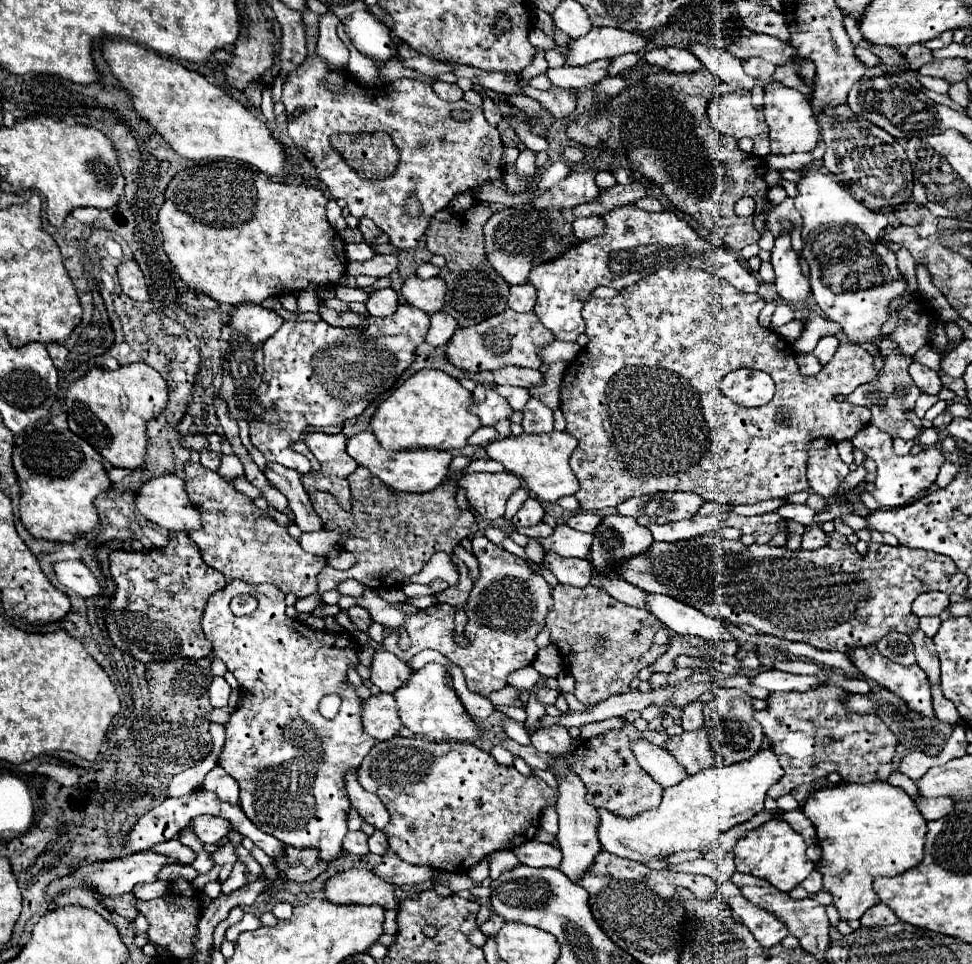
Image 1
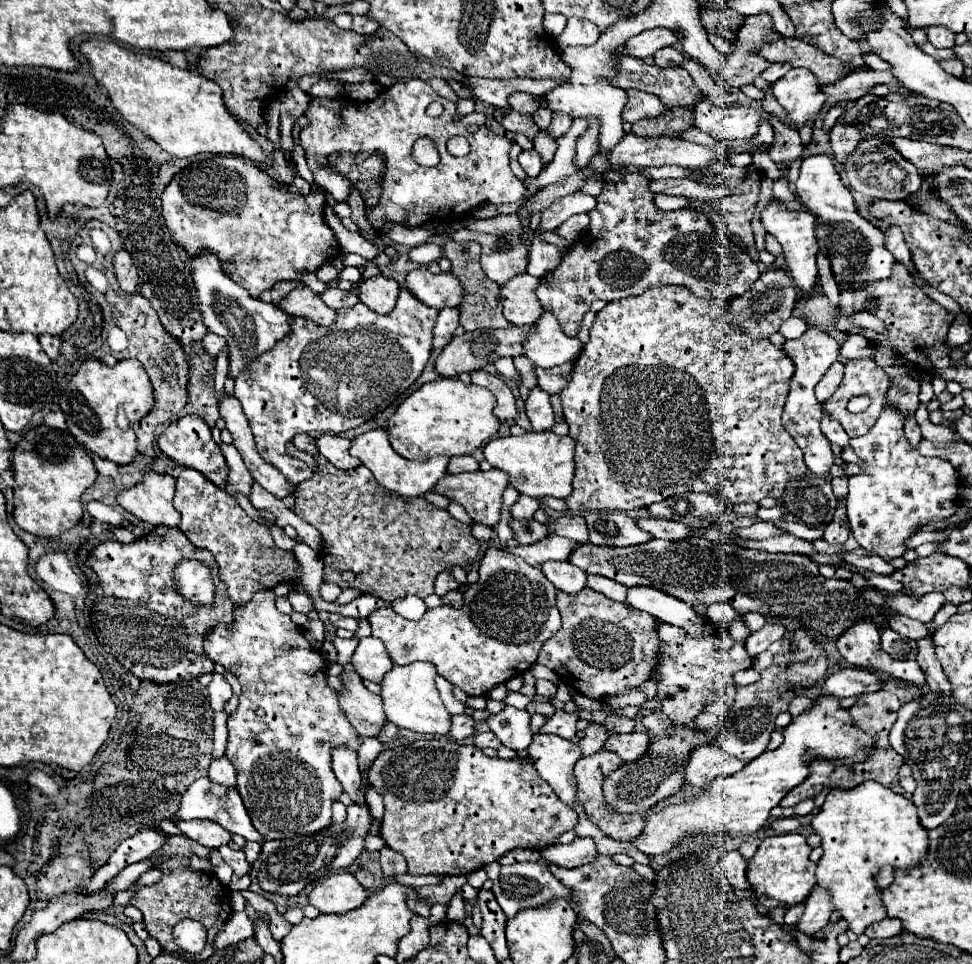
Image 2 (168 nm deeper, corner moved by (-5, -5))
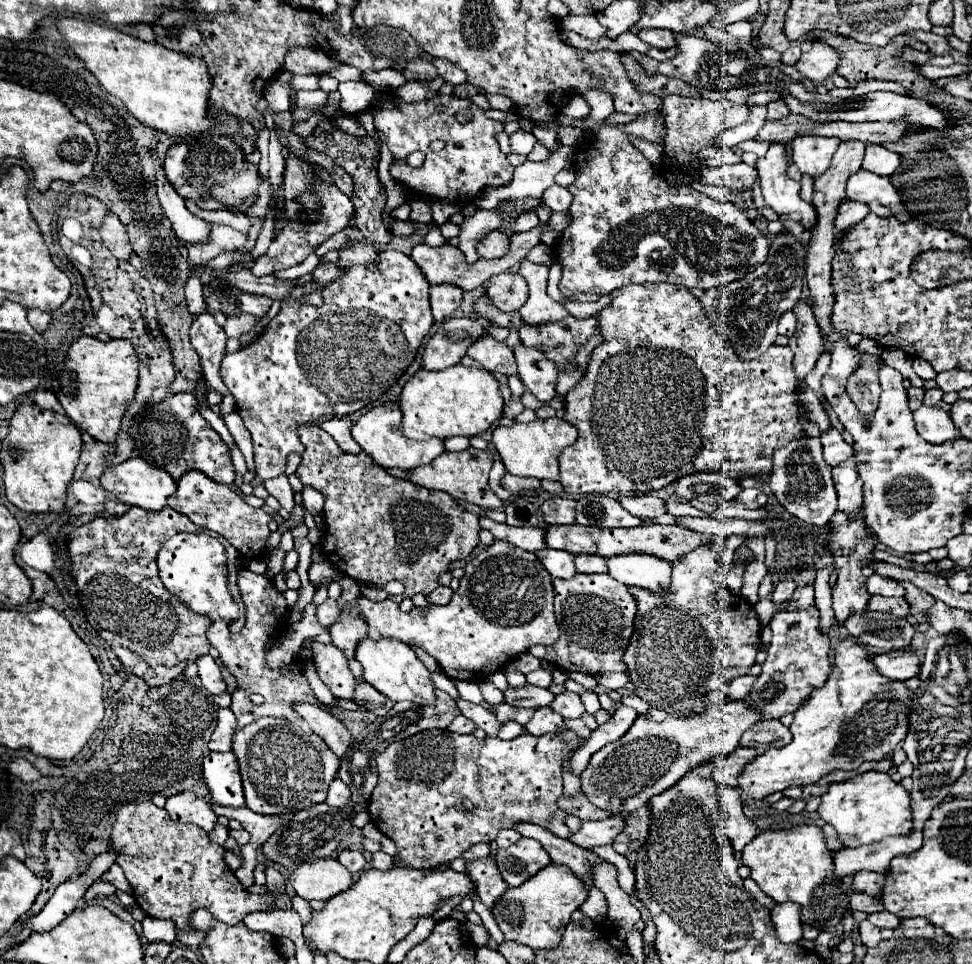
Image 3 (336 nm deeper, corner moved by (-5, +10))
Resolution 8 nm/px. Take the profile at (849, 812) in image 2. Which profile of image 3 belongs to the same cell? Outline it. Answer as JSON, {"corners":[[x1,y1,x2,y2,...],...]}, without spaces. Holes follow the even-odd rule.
{"corners":[[864,772,848,778,846,782,830,784,830,790,822,796,818,814,824,822,836,828,838,838,848,848,872,844,884,836,908,834,912,830,912,808,908,792,886,772]]}

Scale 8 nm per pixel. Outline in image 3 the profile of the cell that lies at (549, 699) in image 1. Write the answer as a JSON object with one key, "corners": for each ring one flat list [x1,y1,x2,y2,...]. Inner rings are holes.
{"corners":[[532,684,512,688,508,686,504,690,504,702,514,708,534,708,534,706,550,706,554,700,554,694,548,688,538,688]]}

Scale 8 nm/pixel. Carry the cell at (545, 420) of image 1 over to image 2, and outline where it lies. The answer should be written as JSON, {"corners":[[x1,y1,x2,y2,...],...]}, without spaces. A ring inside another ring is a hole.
{"corners":[[534,387,530,391,530,397,526,399,526,415,536,433,544,433,554,427,554,411,550,405,550,395,540,387]]}

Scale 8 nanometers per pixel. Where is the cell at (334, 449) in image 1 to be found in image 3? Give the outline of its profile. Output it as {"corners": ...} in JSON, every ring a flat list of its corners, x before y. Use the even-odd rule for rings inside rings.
{"corners":[[332,418,322,424,322,430,326,430,344,452,358,454,358,452,362,452,362,448,350,436,350,428,352,428,352,420,348,420,348,418]]}

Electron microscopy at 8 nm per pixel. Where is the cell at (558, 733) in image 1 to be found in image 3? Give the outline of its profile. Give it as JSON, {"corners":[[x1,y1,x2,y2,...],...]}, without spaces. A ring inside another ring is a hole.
{"corners":[[568,690,562,694,556,694,556,698,550,706,564,718,580,718,584,714,584,706,580,702,580,696,574,692,568,692]]}

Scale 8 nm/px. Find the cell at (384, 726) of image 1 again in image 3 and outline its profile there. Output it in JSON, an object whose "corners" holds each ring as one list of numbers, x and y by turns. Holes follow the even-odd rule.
{"corners":[[312,642,312,664,320,680,330,688,336,698,350,700,354,694,354,684,358,678,348,670,348,660,332,644]]}

